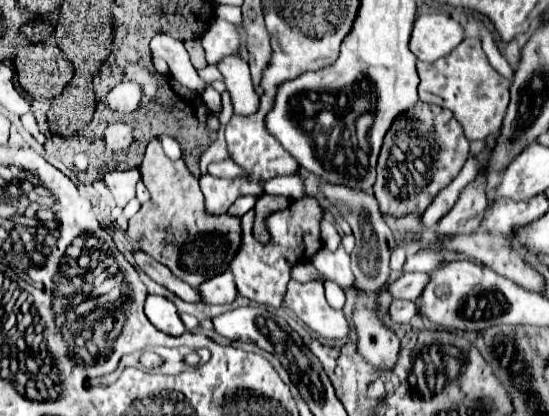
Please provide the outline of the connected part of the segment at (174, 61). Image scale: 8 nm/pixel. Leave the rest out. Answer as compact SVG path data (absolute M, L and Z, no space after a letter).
M158 33L150 41L149 47L153 57L161 57L169 63L171 75L181 85L185 85L193 93L201 93L201 87L205 85L205 81L197 75L197 69L191 65L184 43L169 35Z

